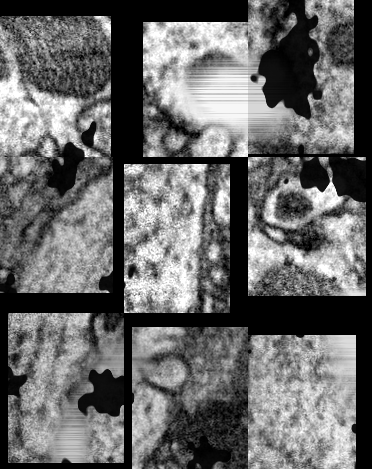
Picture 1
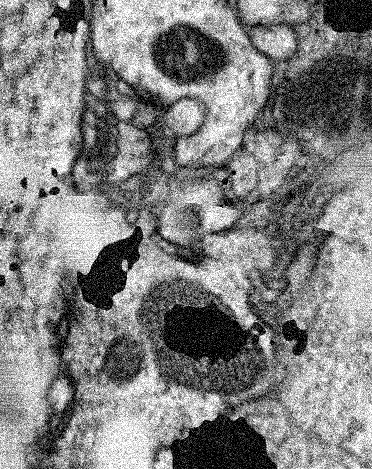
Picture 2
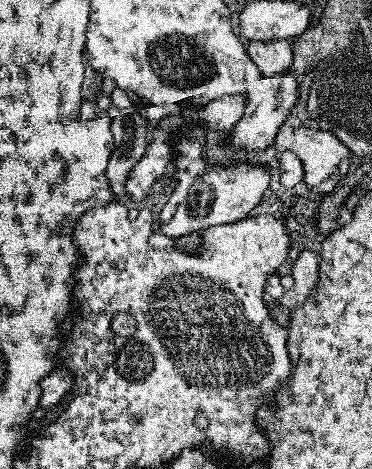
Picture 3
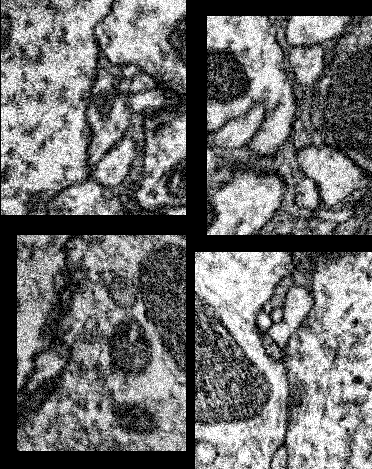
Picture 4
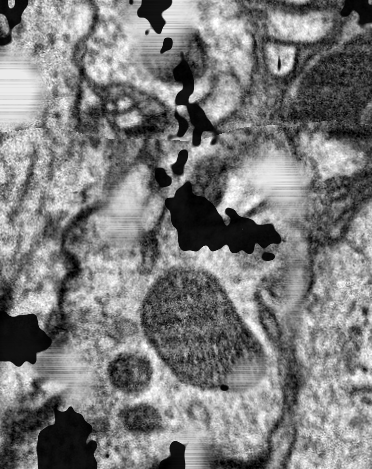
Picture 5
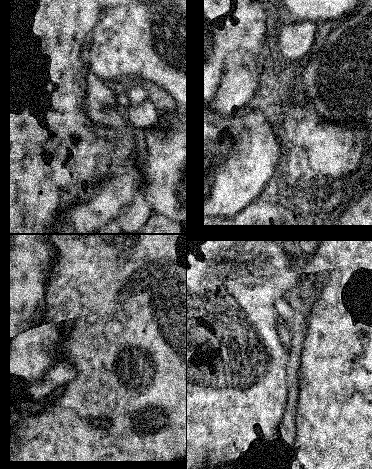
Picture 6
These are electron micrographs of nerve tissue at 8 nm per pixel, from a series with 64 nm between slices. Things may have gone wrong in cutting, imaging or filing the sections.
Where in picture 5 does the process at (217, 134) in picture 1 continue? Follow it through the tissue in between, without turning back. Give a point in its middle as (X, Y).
(224, 103)

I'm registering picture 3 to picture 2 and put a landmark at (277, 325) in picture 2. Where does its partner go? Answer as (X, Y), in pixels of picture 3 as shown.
(284, 320)

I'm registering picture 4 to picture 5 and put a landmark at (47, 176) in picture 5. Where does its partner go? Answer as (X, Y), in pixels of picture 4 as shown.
(26, 160)

